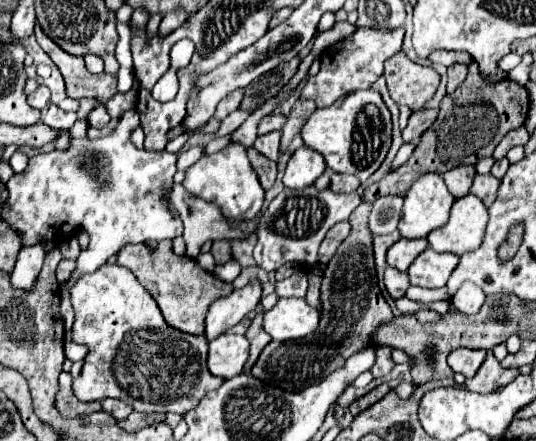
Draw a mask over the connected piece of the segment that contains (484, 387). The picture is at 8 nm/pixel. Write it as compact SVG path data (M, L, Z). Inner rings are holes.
M489 350L485 364L481 364L477 374L465 382L465 388L473 390L473 392L489 394L493 388L505 386L511 380L515 380L517 374L519 374L517 368L501 368L501 362L493 356L493 350Z

